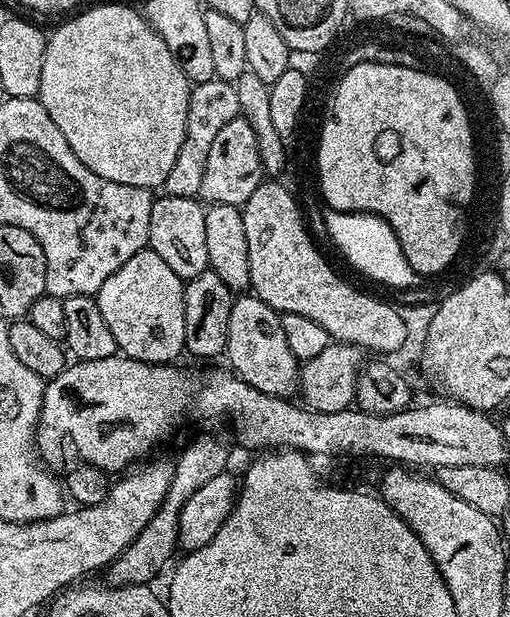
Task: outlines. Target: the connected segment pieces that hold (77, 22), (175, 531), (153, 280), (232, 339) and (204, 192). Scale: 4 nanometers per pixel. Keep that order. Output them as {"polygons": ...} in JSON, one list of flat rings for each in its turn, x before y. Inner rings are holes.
{"polygons":[[[100,4,81,16,73,15,56,33,47,37,45,58,42,62,41,86,38,95,41,106,50,114,54,126,62,130,62,138,74,150,74,154,94,174,106,178,110,182,122,182,126,186,142,186,153,190,163,185,166,174,170,174,170,166,174,166,174,158,178,158,178,150,182,150,182,138,186,134,186,114,188,113,188,93,190,81,182,74,178,62,166,50,166,42,156,33,155,28,139,11,127,8,124,4]],[[200,436,192,440,180,452,180,457,175,457,173,480,170,482,169,492,165,500,137,538,116,560,106,568,107,583,112,586,122,584,148,584,156,576,156,571,172,556,172,551,177,551,180,539,180,515,182,506,190,502,190,497,198,491,198,486,206,486,206,482,218,478,229,467,228,448,216,436]],[[149,247,142,249,138,254,134,254,134,258,130,258,130,262,126,262,126,266,122,266,122,270,114,270,114,274,110,274,110,278,106,278,106,282,102,282,102,286,96,291,95,295,98,310,102,310,102,318,106,318,106,326,110,326,110,334,114,334,116,347,123,355,128,356,131,360,141,360,147,364,170,364,179,361,180,355,182,357,185,355,186,310,184,309,184,286,185,281,180,280,178,274,174,274,174,270,170,270,170,266,166,266,166,262,162,262,162,258,158,258,158,254,154,254]],[[240,294,233,299,228,323,228,347,226,360,229,360,231,371,241,380,245,380,254,390,262,390,262,394,292,398,297,395,300,379,300,364,290,354,290,346,286,346,286,334,282,330,281,313,275,312,269,304,262,302,254,294]],[[237,118,226,122,226,127,218,130,218,135,214,137,210,155,206,157,206,174,202,174,200,196,208,204,225,204,240,208,248,201,250,194,258,190,265,176,262,158,258,154,258,138,248,120]]]}

